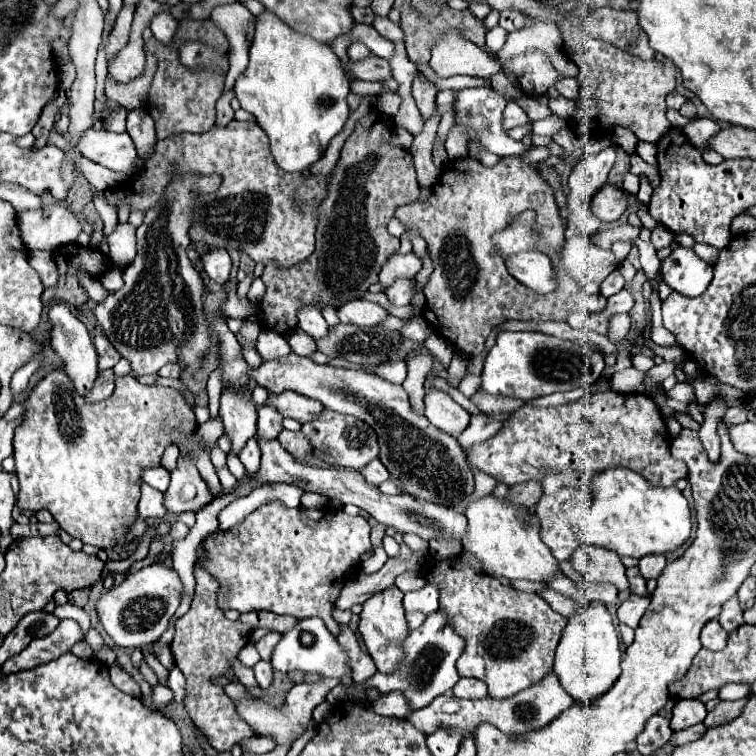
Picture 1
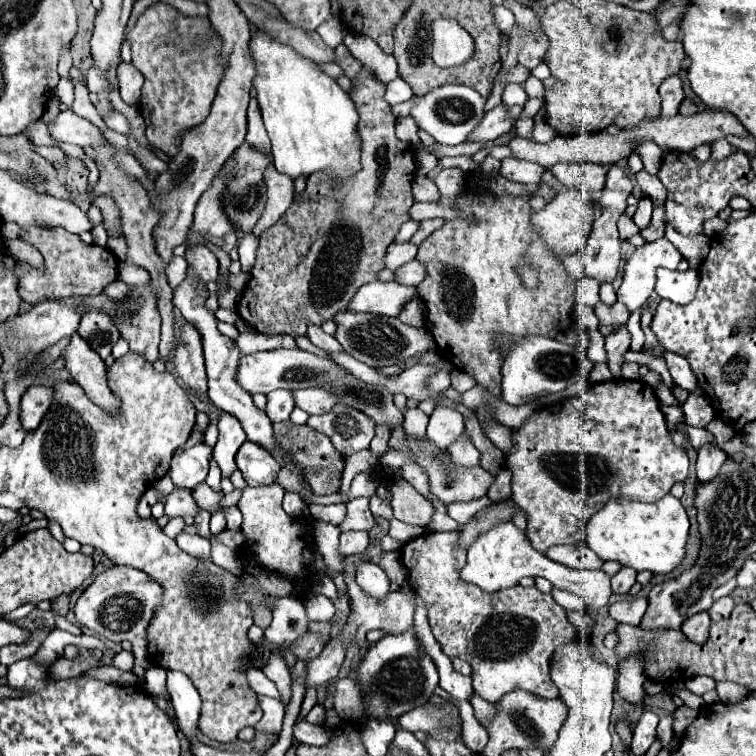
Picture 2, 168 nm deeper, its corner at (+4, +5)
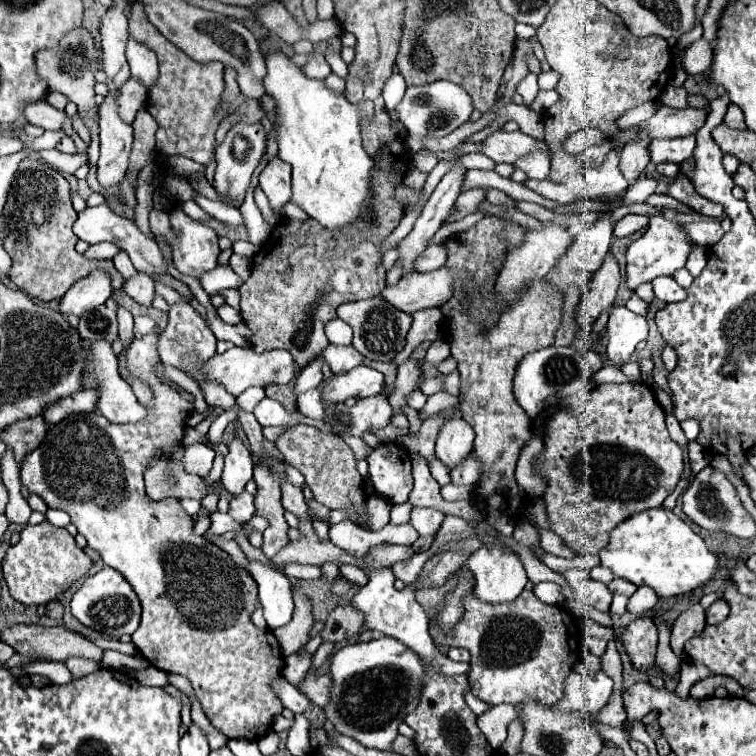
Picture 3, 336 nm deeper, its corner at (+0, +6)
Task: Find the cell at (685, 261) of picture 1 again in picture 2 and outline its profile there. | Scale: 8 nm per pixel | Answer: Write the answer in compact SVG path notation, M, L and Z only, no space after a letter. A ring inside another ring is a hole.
M689 268L687 272L677 272L677 270L657 270L657 284L655 292L671 300L675 304L689 304L697 292L699 286L699 272L695 268Z

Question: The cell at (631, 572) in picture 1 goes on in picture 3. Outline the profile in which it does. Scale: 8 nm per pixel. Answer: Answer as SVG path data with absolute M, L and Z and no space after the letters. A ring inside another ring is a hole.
M613 579L609 585L607 585L613 593L621 593L621 595L633 595L633 591L637 589L631 581L627 581L627 579Z

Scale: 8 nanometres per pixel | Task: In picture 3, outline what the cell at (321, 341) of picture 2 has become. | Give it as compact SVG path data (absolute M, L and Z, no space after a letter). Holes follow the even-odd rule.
M329 343L325 347L323 357L329 363L333 373L351 371L353 367L359 367L365 361L365 357L357 349L353 349L351 345L333 345L333 343Z

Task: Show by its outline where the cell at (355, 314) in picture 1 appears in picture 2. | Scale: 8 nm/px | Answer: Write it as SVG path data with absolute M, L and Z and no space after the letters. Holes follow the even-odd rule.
M369 282L359 288L349 304L353 312L373 312L381 316L399 316L403 306L417 298L415 286L395 284L395 282Z

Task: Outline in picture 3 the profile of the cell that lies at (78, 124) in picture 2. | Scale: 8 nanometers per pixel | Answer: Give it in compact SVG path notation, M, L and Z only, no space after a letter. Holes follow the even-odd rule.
M41 99L41 103L33 103L33 107L25 109L25 119L31 125L43 127L45 131L61 131L63 123L67 119L67 113L65 111L57 111L45 99Z

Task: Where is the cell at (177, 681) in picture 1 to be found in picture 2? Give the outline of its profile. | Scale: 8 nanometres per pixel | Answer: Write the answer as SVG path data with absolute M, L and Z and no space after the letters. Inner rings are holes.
M167 670L167 690L171 694L171 702L183 736L187 740L197 738L197 720L201 708L201 698L197 688L183 672Z

